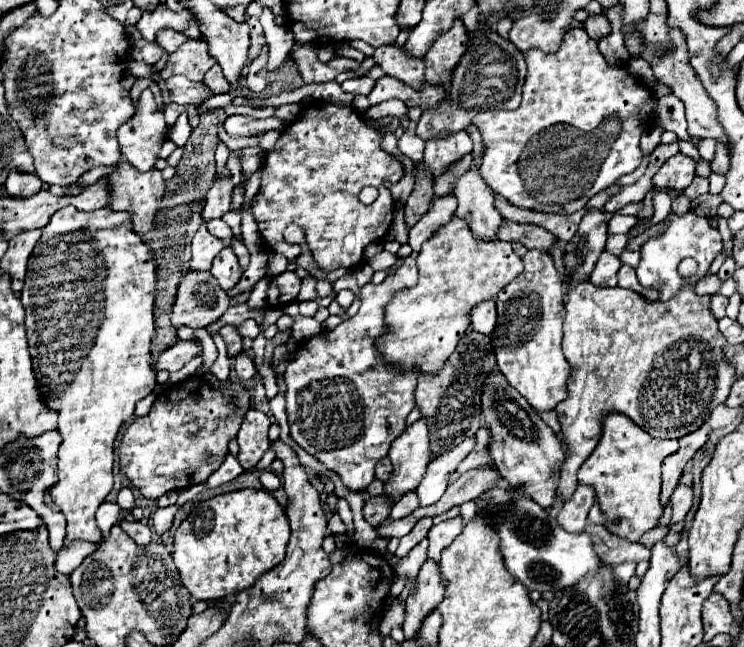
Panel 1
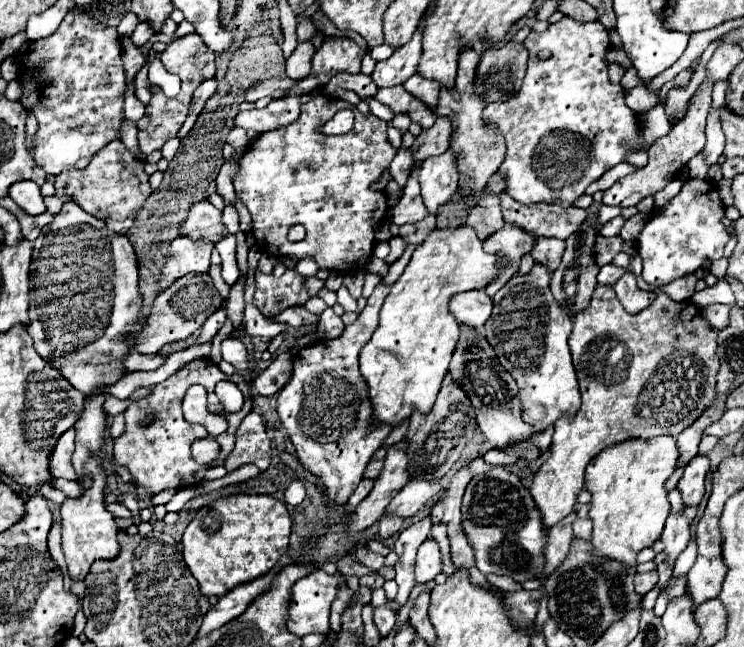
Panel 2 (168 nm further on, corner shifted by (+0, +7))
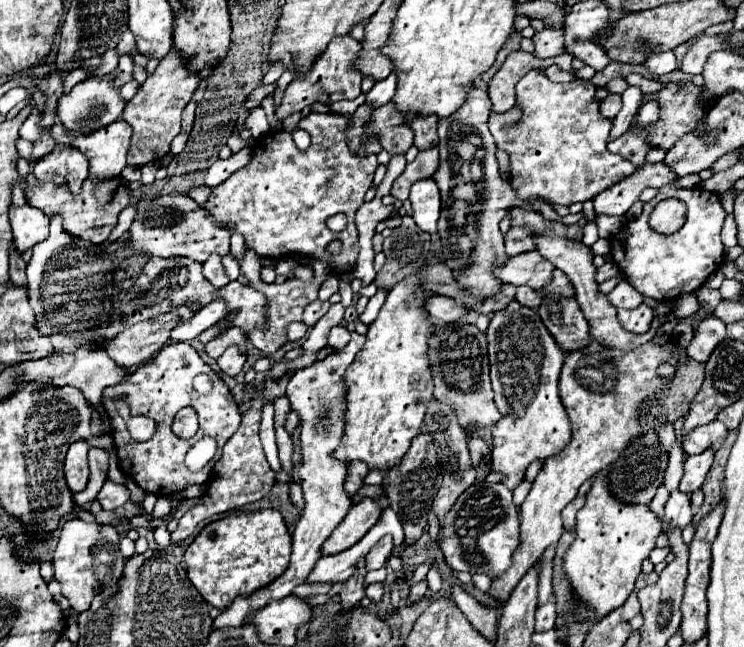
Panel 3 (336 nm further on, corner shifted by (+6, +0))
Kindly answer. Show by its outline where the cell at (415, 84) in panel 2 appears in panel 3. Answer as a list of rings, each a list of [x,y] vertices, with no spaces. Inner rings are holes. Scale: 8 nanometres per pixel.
[[[414,117],[410,129],[414,131],[414,147],[418,147],[418,151],[438,145],[436,117]]]

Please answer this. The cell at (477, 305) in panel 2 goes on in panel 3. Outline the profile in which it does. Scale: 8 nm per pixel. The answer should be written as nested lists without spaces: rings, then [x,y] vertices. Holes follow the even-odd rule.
[[[432,295],[432,297],[426,301],[424,309],[428,311],[428,315],[432,315],[432,317],[436,317],[436,319],[442,319],[444,323],[458,321],[460,317],[464,317],[464,315],[468,313],[468,311],[466,311],[462,305],[458,305],[454,299],[442,297],[442,295]]]

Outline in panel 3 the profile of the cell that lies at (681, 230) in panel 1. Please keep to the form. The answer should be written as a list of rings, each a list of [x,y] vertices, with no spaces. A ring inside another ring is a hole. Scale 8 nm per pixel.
[[[668,183],[662,189],[658,189],[658,193],[652,201],[644,203],[640,217],[626,223],[628,227],[612,239],[614,263],[620,267],[626,281],[636,291],[640,291],[642,295],[646,295],[650,299],[664,301],[664,299],[672,299],[674,295],[680,295],[680,293],[692,293],[700,285],[704,285],[704,281],[716,269],[720,269],[720,265],[724,261],[724,245],[720,241],[720,229],[722,229],[724,217],[726,217],[726,211],[722,209],[716,193],[710,193],[704,187],[680,189],[674,183]],[[670,197],[676,197],[686,203],[686,207],[688,207],[686,223],[674,235],[660,235],[648,227],[648,217],[650,217],[652,209],[656,207],[656,203],[670,199]]]

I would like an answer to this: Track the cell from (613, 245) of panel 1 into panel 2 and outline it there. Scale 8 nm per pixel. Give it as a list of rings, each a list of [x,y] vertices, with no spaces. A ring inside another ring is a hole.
[[[598,234],[598,238],[596,238],[596,262],[600,262],[602,266],[612,262],[614,256],[622,250],[622,244],[624,244],[624,240],[620,236],[606,238],[606,236]]]

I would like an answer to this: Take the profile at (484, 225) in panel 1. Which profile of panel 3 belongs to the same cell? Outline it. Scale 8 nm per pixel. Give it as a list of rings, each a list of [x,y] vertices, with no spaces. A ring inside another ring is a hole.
[[[530,251],[518,257],[510,257],[508,263],[494,269],[494,273],[502,283],[530,285],[532,289],[542,289],[552,281],[554,265],[546,261],[538,251]]]

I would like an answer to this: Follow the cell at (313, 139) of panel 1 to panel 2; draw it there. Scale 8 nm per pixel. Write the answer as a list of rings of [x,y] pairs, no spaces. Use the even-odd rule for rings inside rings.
[[[318,94],[318,96],[314,96],[310,102],[302,104],[302,112],[300,112],[300,118],[298,118],[296,122],[260,134],[258,140],[248,148],[248,152],[246,152],[244,158],[240,160],[240,172],[238,172],[238,174],[234,176],[234,180],[232,180],[232,182],[234,182],[234,188],[236,188],[236,194],[240,196],[240,200],[246,204],[246,208],[248,208],[250,214],[252,214],[252,236],[256,238],[258,250],[264,252],[264,254],[270,254],[270,256],[292,256],[292,258],[296,258],[296,260],[314,258],[314,262],[318,264],[318,268],[326,268],[326,270],[334,270],[334,272],[350,272],[350,270],[352,270],[352,272],[360,272],[360,270],[368,264],[368,260],[370,260],[370,256],[372,256],[372,248],[374,248],[374,242],[376,242],[376,238],[374,238],[376,226],[382,224],[382,222],[386,222],[386,218],[388,218],[388,198],[386,198],[386,194],[384,194],[384,192],[378,192],[378,190],[376,190],[376,192],[370,190],[370,184],[372,184],[372,182],[378,182],[378,180],[382,178],[384,170],[390,166],[392,158],[396,156],[396,148],[390,144],[390,140],[388,140],[388,136],[386,136],[386,130],[388,130],[388,122],[384,122],[384,120],[372,116],[372,114],[370,114],[370,116],[360,114],[360,110],[358,110],[356,106],[352,106],[350,102],[344,102],[344,100],[334,98],[334,96],[328,96],[328,94]],[[344,108],[350,108],[350,110],[356,114],[354,128],[352,128],[348,134],[344,134],[344,136],[326,136],[326,134],[322,134],[320,128],[322,128],[328,120],[332,120],[332,116],[334,116],[338,110],[344,110]],[[292,224],[304,224],[304,228],[306,228],[306,238],[304,238],[304,240],[300,240],[300,242],[290,242],[290,240],[286,238],[286,232],[288,232],[288,228],[290,228]]]

